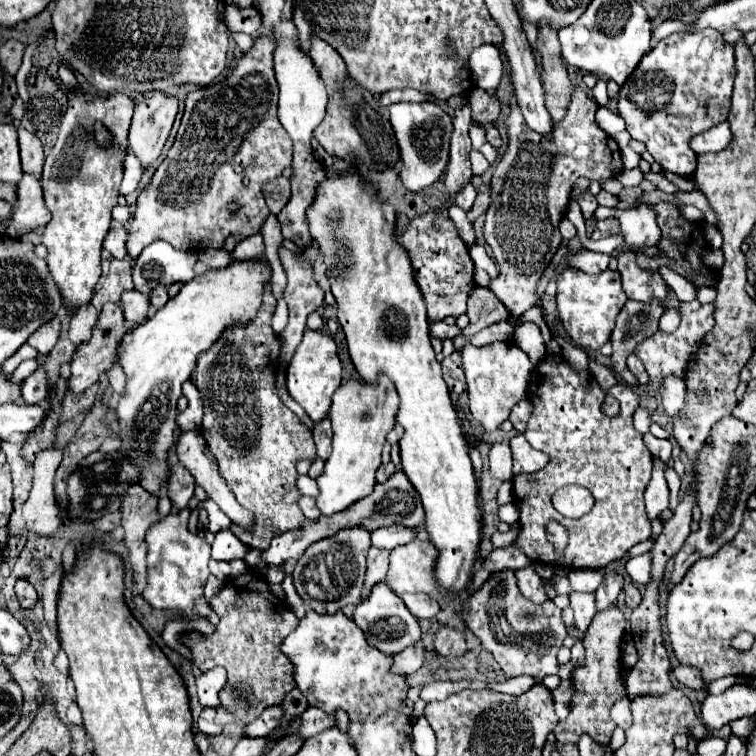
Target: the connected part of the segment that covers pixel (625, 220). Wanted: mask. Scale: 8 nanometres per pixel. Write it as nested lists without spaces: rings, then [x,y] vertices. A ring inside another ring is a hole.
[[[641,203],[639,207],[627,211],[598,206],[594,218],[598,220],[609,217],[619,219],[623,235],[623,245],[611,253],[613,259],[617,259],[623,251],[631,251],[631,247],[651,247],[659,241],[659,227],[649,203]]]

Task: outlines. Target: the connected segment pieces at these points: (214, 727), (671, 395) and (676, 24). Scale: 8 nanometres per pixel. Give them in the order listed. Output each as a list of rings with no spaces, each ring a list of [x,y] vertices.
[[[203,709],[201,715],[199,715],[199,721],[197,721],[197,727],[201,733],[205,735],[219,735],[223,731],[223,727],[215,721],[215,709]]]
[[[667,375],[661,381],[659,393],[661,393],[665,413],[675,417],[685,405],[685,383],[683,383],[683,379],[677,377],[677,375]]]
[[[664,21],[661,23],[652,33],[652,38],[654,41],[661,41],[661,39],[665,39],[665,37],[668,37],[669,35],[681,32],[685,33],[687,32],[686,25],[682,21]]]

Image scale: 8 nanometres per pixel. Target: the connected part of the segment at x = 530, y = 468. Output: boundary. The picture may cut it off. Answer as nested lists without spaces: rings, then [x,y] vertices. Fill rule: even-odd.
[[[515,435],[509,441],[509,445],[511,445],[511,451],[513,451],[513,475],[535,473],[549,463],[549,455],[533,449],[529,445],[529,441],[525,439],[525,435]]]

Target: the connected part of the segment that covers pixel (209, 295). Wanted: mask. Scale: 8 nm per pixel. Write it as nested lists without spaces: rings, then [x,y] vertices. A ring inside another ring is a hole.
[[[249,259],[249,261],[233,261],[223,269],[207,269],[205,273],[193,277],[189,283],[181,287],[181,291],[171,297],[163,309],[157,311],[153,319],[147,319],[145,323],[137,325],[133,329],[133,341],[131,345],[123,345],[119,353],[119,365],[123,367],[127,375],[127,389],[125,395],[117,403],[117,415],[123,423],[123,429],[119,431],[123,455],[129,459],[137,459],[137,463],[143,469],[141,487],[147,487],[147,491],[155,491],[155,495],[161,495],[167,483],[167,455],[169,449],[175,443],[175,417],[177,417],[177,399],[181,397],[181,385],[191,377],[195,369],[195,359],[199,353],[207,351],[219,335],[223,335],[227,329],[235,325],[247,325],[251,319],[255,319],[261,297],[267,281],[271,279],[271,265],[265,259]]]

